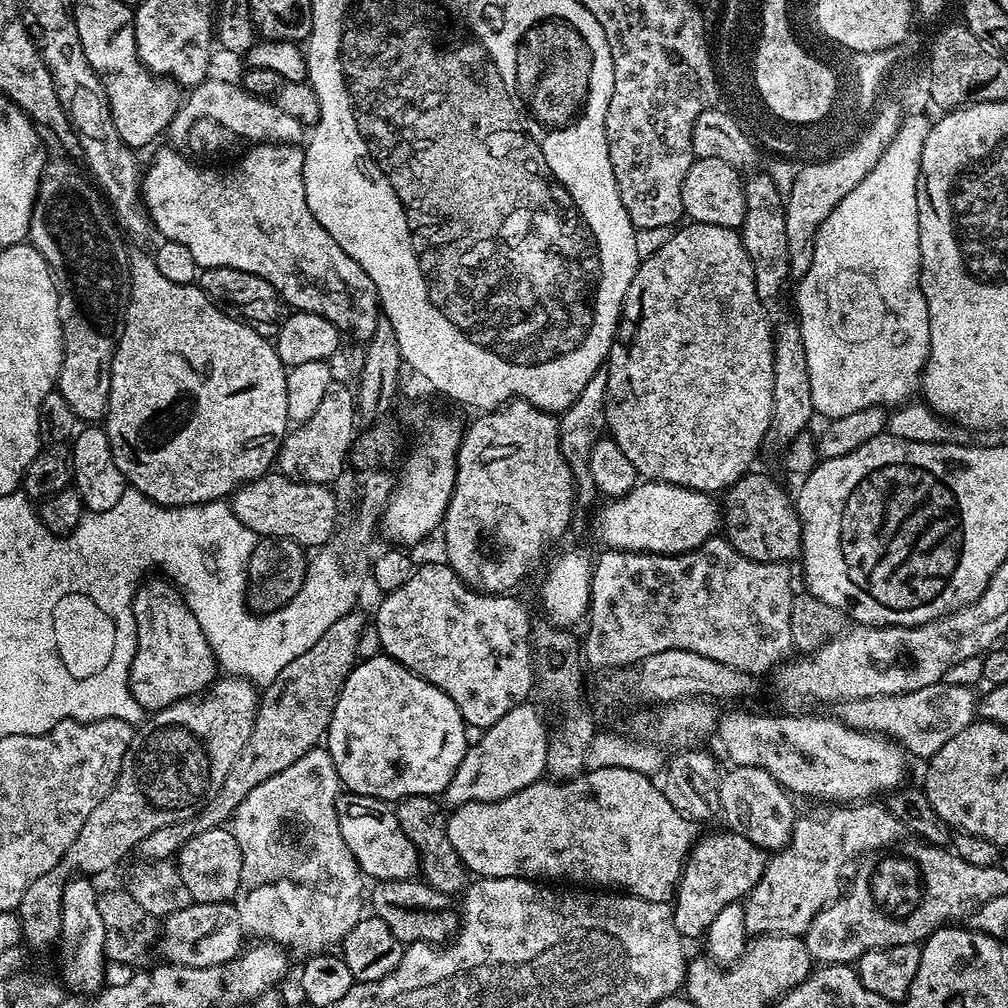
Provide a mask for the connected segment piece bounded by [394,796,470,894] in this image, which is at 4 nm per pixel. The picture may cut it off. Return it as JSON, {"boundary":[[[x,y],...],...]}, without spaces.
{"boundary":[[[407,796],[405,800],[395,801],[394,811],[406,838],[414,842],[420,855],[420,872],[425,884],[434,890],[449,894],[463,893],[470,876],[458,858],[448,837],[448,816],[440,813],[441,805],[431,796]]]}

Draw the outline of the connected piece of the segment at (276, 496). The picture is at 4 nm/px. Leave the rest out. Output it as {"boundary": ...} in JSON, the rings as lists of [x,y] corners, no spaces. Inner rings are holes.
{"boundary":[[[269,470],[256,480],[240,485],[230,497],[238,522],[255,532],[257,537],[274,536],[293,540],[302,546],[318,547],[331,539],[338,527],[336,496],[326,484],[307,484],[291,480],[278,470]]]}

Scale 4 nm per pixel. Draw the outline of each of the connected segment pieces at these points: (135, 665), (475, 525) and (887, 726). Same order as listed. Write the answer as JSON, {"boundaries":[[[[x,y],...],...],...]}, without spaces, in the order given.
{"boundaries":[[[[148,578],[136,589],[132,602],[132,613],[136,623],[136,656],[132,659],[132,675],[128,685],[132,697],[140,703],[141,709],[159,710],[179,700],[196,698],[212,687],[217,679],[218,660],[212,651],[210,642],[204,637],[198,618],[184,605],[184,596],[179,588],[167,578]]],[[[509,400],[499,408],[485,411],[463,429],[456,455],[456,481],[448,509],[444,511],[444,552],[446,563],[477,592],[508,594],[535,566],[540,555],[568,528],[572,508],[577,507],[576,479],[562,458],[560,421],[553,413],[535,408],[528,400]]],[[[938,683],[910,694],[846,700],[839,705],[839,719],[859,732],[874,732],[895,742],[909,757],[931,758],[954,734],[962,734],[978,716],[978,696],[966,686]]]]}

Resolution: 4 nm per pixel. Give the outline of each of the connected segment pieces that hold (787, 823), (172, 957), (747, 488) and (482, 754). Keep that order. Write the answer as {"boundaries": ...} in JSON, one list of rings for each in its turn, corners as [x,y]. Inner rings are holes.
{"boundaries":[[[[732,766],[720,777],[720,816],[723,827],[730,832],[750,838],[765,850],[785,848],[792,837],[798,809],[792,805],[793,797],[781,788],[778,781],[758,766]]],[[[193,902],[174,914],[163,917],[158,928],[158,951],[170,964],[181,964],[187,968],[209,968],[228,964],[236,959],[242,951],[246,933],[240,924],[235,903],[219,904]]],[[[749,470],[738,482],[731,484],[723,493],[722,499],[722,524],[723,535],[729,544],[734,546],[746,558],[754,562],[767,564],[788,564],[792,559],[800,556],[800,515],[791,495],[787,496],[770,477],[764,472]]],[[[525,702],[514,706],[496,724],[485,729],[482,742],[479,742],[462,758],[456,767],[454,778],[442,793],[442,800],[449,809],[460,808],[477,800],[494,802],[530,786],[545,775],[548,766],[548,742],[550,728],[544,716],[532,705]]]]}

